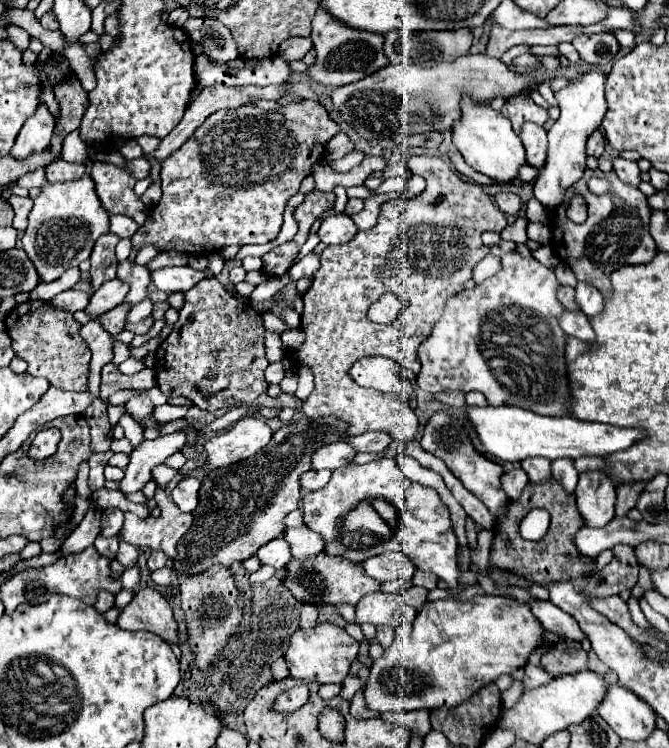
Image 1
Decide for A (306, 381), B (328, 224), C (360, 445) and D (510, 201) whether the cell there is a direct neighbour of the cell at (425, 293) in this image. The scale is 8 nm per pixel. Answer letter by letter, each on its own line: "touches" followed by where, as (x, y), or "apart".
A: touches (313, 377)
B: touches (345, 243)
C: touches (372, 430)
D: touches (499, 208)

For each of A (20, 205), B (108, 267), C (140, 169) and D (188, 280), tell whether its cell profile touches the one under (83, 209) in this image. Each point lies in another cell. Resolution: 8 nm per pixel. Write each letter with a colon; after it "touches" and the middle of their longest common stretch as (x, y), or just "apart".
A: touches (28, 215)
B: touches (94, 244)
C: apart
D: apart

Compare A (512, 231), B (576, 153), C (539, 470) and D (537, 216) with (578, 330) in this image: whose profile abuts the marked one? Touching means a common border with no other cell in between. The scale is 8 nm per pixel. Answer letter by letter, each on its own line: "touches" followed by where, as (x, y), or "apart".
A: apart
B: apart
C: apart
D: apart

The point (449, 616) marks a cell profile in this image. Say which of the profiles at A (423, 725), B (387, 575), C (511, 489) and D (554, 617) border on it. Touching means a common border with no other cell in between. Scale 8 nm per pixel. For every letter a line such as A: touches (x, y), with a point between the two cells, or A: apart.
A: touches (406, 710)
B: apart
C: apart
D: touches (536, 617)

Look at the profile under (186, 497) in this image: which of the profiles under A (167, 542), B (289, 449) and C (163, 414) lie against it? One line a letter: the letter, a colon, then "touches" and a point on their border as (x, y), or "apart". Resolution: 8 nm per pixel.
A: touches (180, 509)
B: touches (197, 495)
C: apart

